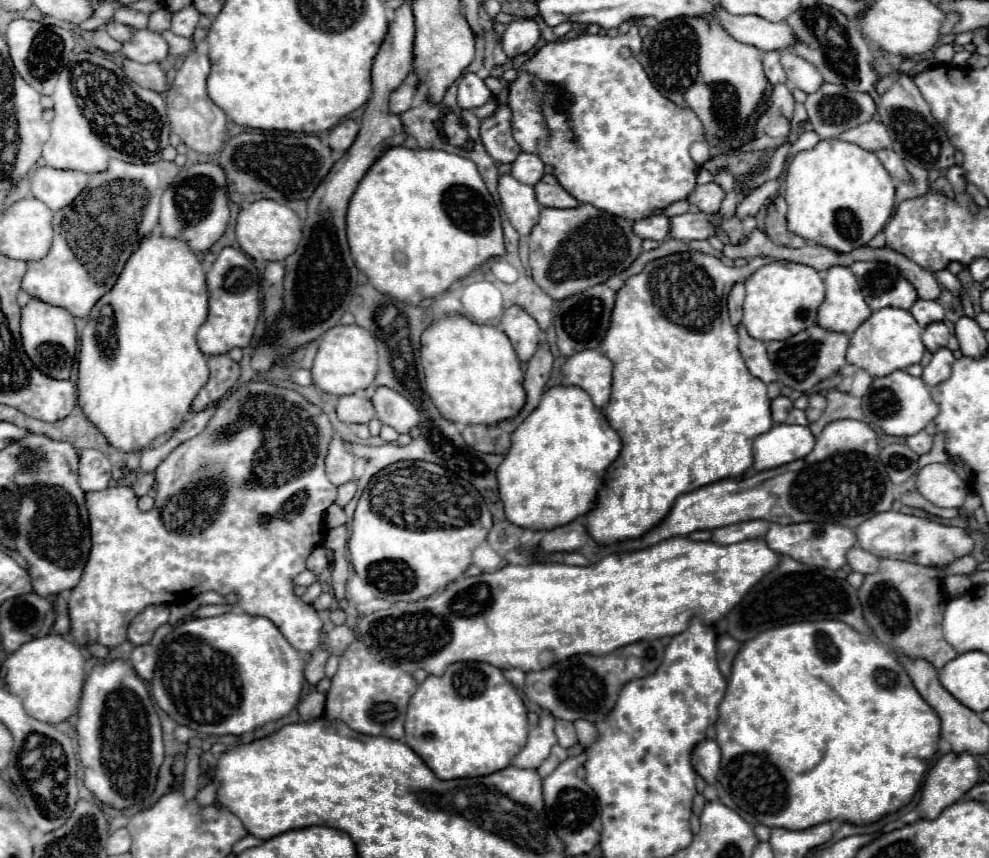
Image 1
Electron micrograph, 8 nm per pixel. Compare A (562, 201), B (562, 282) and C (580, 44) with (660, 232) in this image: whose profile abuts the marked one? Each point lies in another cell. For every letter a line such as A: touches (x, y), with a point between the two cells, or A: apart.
A: apart
B: touches (635, 232)
C: touches (647, 216)

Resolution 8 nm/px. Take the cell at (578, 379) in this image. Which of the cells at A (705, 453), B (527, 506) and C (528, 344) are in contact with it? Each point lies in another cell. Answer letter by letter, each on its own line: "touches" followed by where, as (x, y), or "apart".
A: touches (612, 375)
B: touches (585, 392)
C: apart

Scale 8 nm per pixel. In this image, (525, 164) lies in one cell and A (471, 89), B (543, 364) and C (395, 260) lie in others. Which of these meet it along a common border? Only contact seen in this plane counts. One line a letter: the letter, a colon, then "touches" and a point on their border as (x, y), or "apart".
A: apart
B: apart
C: apart

